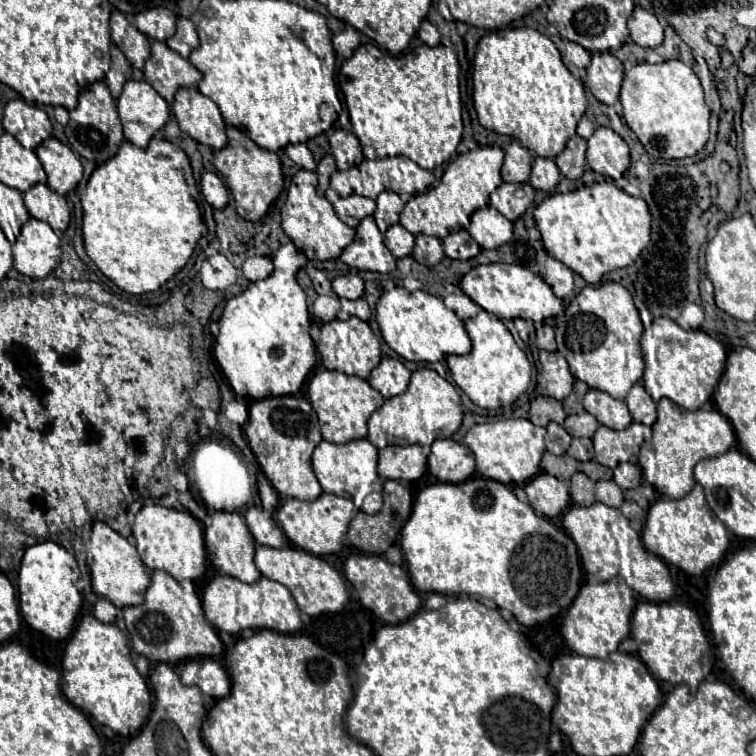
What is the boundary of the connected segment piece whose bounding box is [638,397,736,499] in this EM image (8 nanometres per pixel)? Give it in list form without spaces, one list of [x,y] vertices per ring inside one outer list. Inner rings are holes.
[[[660,399],[658,403],[658,421],[652,425],[652,439],[648,445],[640,449],[638,463],[642,467],[644,479],[652,483],[652,487],[670,499],[682,499],[696,485],[694,481],[694,465],[702,459],[710,459],[728,451],[736,437],[732,437],[734,429],[730,421],[718,411],[688,411],[670,399]]]

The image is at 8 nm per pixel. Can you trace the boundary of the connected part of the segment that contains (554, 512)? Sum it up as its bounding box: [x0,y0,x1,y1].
[524,473,570,519]

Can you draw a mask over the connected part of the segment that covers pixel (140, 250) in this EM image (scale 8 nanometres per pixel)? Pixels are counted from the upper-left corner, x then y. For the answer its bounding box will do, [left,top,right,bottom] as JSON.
[80,137,206,295]

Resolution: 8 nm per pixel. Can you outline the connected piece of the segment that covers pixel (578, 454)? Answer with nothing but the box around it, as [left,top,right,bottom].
[568,439,594,461]

